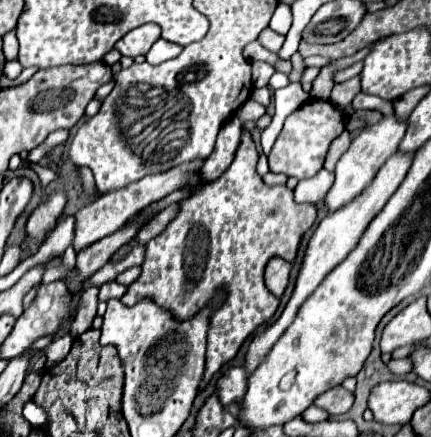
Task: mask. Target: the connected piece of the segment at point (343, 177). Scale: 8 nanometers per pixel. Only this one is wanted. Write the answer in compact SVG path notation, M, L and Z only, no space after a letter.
M384 116L378 124L364 128L352 140L348 152L342 154L342 158L336 164L336 182L324 196L324 204L326 204L328 212L336 212L336 210L344 208L348 202L352 202L354 198L358 198L364 192L364 186L370 186L370 182L376 176L376 172L380 170L380 166L398 150L398 144L404 138L404 130L406 130L406 122L398 122L396 116Z

